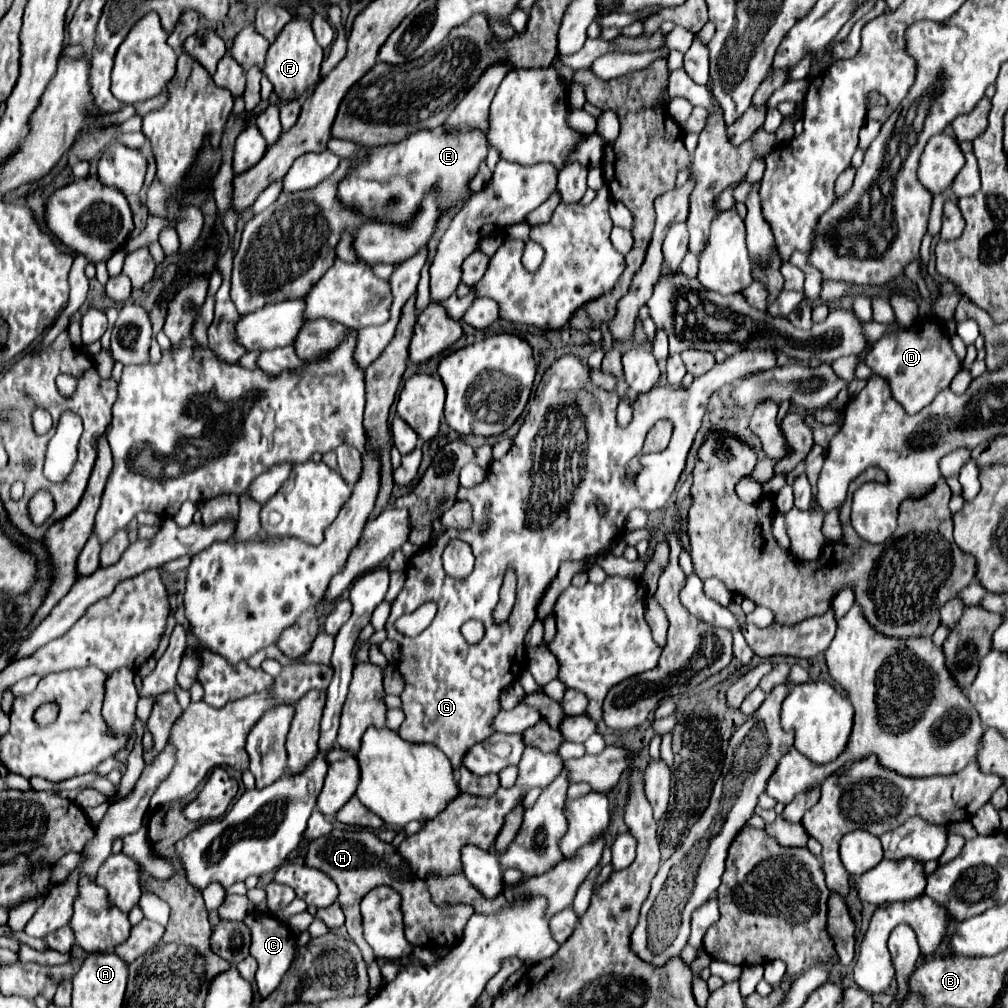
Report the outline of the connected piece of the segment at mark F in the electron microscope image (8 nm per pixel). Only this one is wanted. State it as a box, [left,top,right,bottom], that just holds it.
[264,20,324,100]

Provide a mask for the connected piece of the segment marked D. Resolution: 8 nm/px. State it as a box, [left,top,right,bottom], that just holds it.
[860,320,962,414]

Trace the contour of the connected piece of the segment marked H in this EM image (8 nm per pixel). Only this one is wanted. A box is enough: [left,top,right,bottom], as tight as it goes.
[306,828,474,965]

